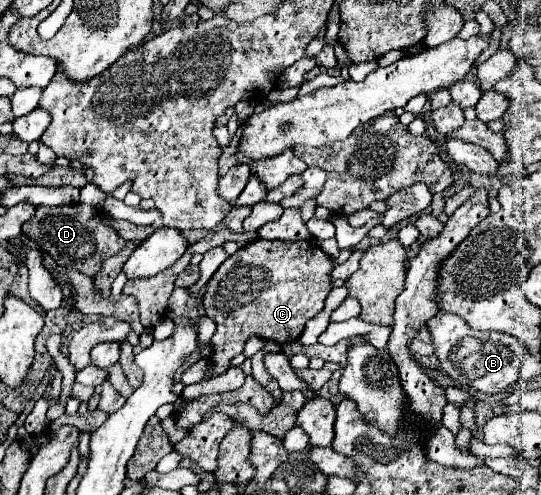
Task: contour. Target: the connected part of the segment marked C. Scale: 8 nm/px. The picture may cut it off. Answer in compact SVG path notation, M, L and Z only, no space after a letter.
M255 240L245 248L237 250L229 256L207 282L207 292L203 298L205 314L215 320L217 332L211 338L213 344L213 368L211 376L223 374L231 366L231 358L243 352L243 344L249 336L261 336L265 340L273 340L277 344L295 342L305 328L305 322L317 316L323 310L323 302L331 292L331 278L329 270L333 268L333 260L319 248L319 244L311 240Z

